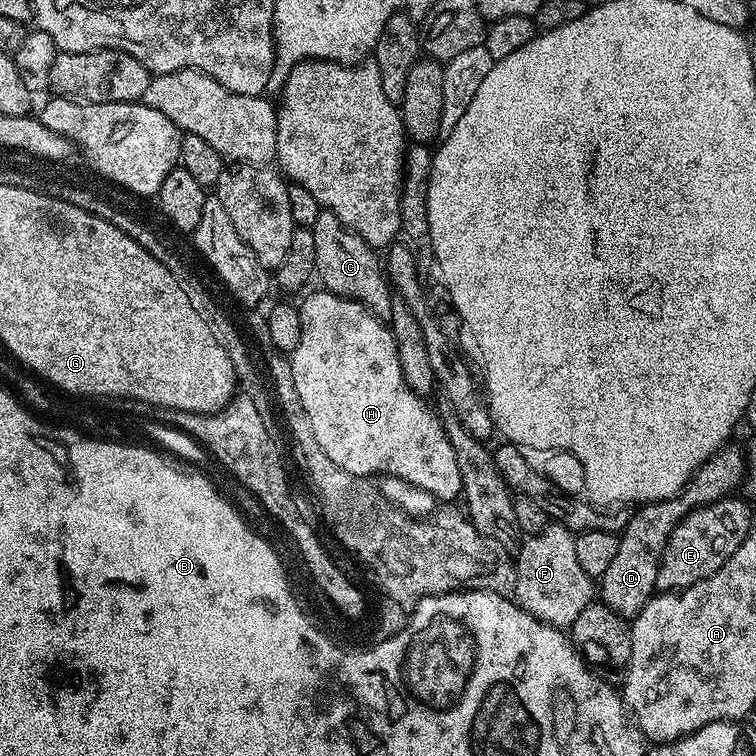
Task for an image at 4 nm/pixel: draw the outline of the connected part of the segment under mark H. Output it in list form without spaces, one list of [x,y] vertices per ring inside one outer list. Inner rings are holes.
[[[319,290],[320,292],[312,292],[304,301],[299,301],[300,317],[302,318],[302,338],[298,338],[298,346],[290,353],[290,359],[293,368],[293,382],[300,390],[303,396],[305,408],[308,408],[310,417],[312,417],[313,427],[316,428],[316,436],[319,436],[319,446],[322,446],[322,454],[326,454],[326,458],[330,458],[337,466],[342,466],[342,470],[346,470],[355,476],[363,476],[365,478],[376,478],[393,476],[394,478],[402,478],[402,482],[408,482],[410,486],[418,486],[418,490],[426,490],[437,502],[452,502],[452,500],[461,495],[464,491],[462,486],[462,474],[458,470],[458,458],[454,446],[450,446],[450,438],[444,429],[444,423],[440,420],[439,415],[435,411],[432,412],[423,404],[421,397],[417,393],[410,390],[410,386],[406,382],[406,378],[402,374],[402,362],[398,356],[398,346],[392,337],[392,329],[381,317],[375,316],[374,313],[365,304],[360,304],[356,300],[351,300],[345,296],[339,296],[327,290]],[[326,336],[360,336],[360,384],[358,386],[330,386],[328,382],[324,382],[324,358],[318,354],[328,352],[328,342],[322,342],[322,338]]]

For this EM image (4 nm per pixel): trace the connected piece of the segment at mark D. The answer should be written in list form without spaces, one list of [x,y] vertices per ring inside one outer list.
[[[725,446],[714,453],[698,471],[689,478],[687,486],[677,496],[669,500],[659,500],[653,504],[639,505],[629,515],[624,531],[619,533],[618,554],[610,561],[606,574],[598,577],[599,599],[614,614],[634,618],[657,595],[656,579],[666,542],[678,522],[686,518],[695,508],[703,504],[713,504],[733,495],[745,483],[746,452],[743,447]]]

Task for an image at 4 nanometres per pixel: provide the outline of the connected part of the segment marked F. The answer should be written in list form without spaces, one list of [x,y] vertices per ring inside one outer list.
[[[549,522],[538,534],[527,537],[514,556],[517,572],[515,601],[534,618],[561,630],[571,629],[574,618],[594,600],[594,580],[582,570],[574,551],[576,536],[567,523]]]

